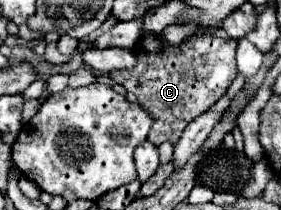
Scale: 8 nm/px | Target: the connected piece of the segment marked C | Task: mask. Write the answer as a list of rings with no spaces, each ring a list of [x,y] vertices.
[[[144,33],[134,45],[136,65],[132,69],[110,71],[108,75],[134,93],[140,107],[154,115],[148,139],[154,145],[164,141],[176,143],[182,129],[200,113],[208,111],[236,79],[236,47],[238,39],[220,39],[216,35],[190,35],[180,45],[164,45],[158,35]]]

